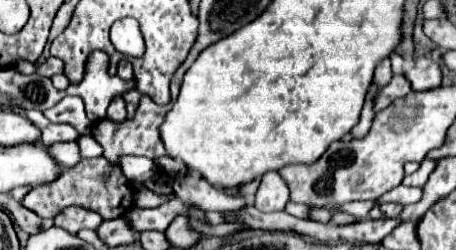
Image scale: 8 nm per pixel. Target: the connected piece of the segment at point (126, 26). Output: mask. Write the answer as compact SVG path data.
M134 18L116 20L110 30L110 40L122 54L142 54L142 45L145 45L138 22Z

